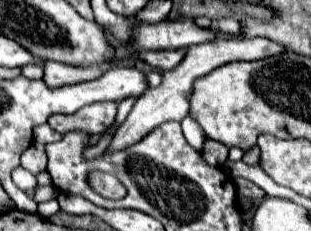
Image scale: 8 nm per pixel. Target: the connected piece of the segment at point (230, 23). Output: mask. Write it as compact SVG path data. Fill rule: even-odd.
M224 18L224 20L218 20L218 26L224 34L228 36L242 36L242 24L234 18Z

